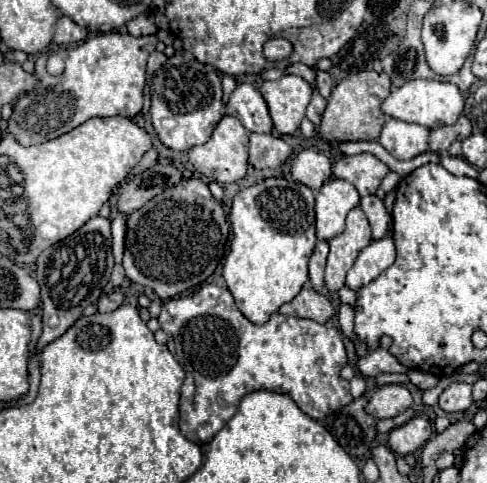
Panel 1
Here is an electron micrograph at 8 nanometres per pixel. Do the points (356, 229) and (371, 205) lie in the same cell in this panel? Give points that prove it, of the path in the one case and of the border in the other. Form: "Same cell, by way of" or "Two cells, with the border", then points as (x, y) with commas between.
Two cells, with the border (360, 207), (361, 210), (363, 210), (363, 212), (365, 213), (367, 220), (369, 221), (372, 230), (372, 239)

